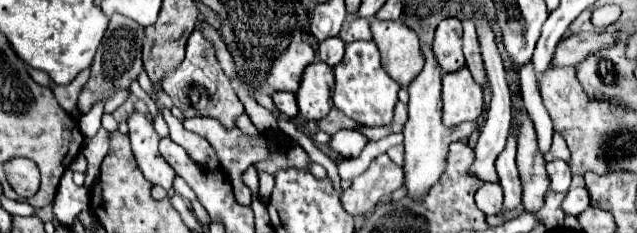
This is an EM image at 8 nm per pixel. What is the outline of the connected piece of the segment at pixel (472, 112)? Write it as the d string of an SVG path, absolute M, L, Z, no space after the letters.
M469 68L442 75L442 102L445 126L479 118L483 112L483 88L473 80Z

